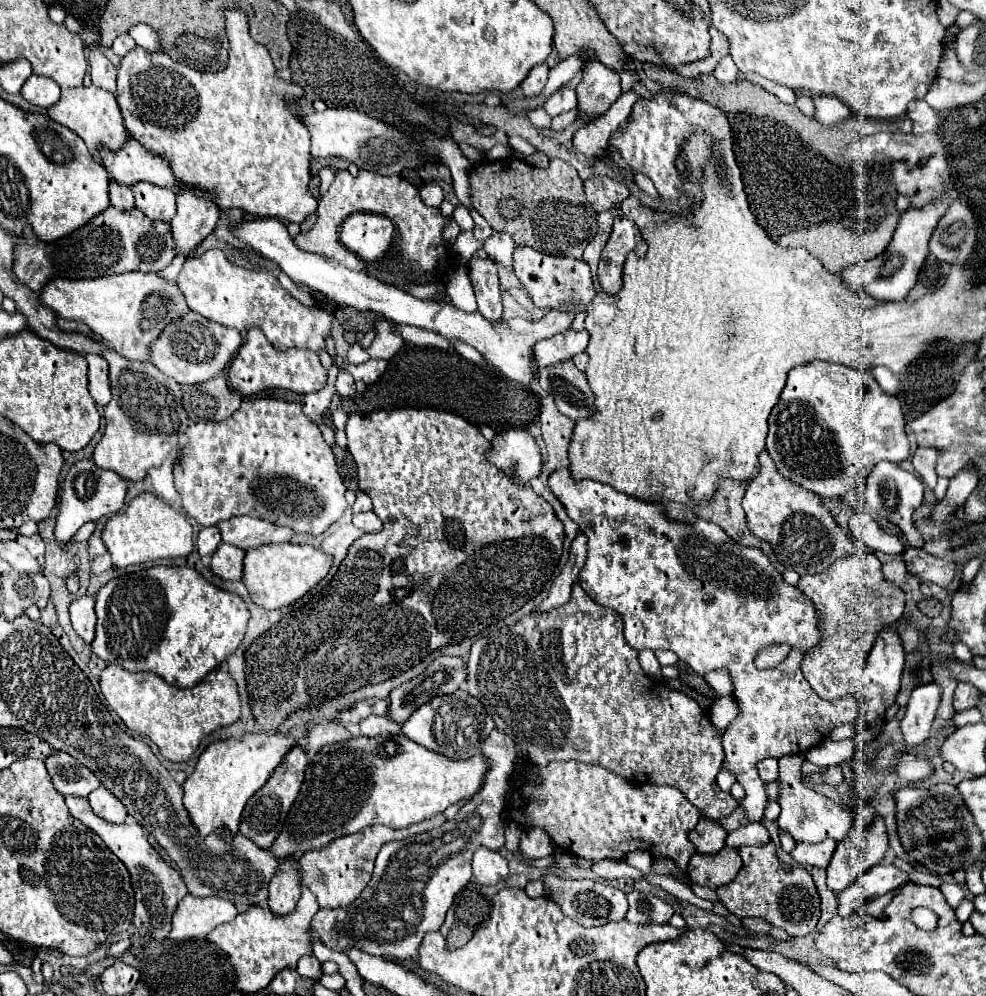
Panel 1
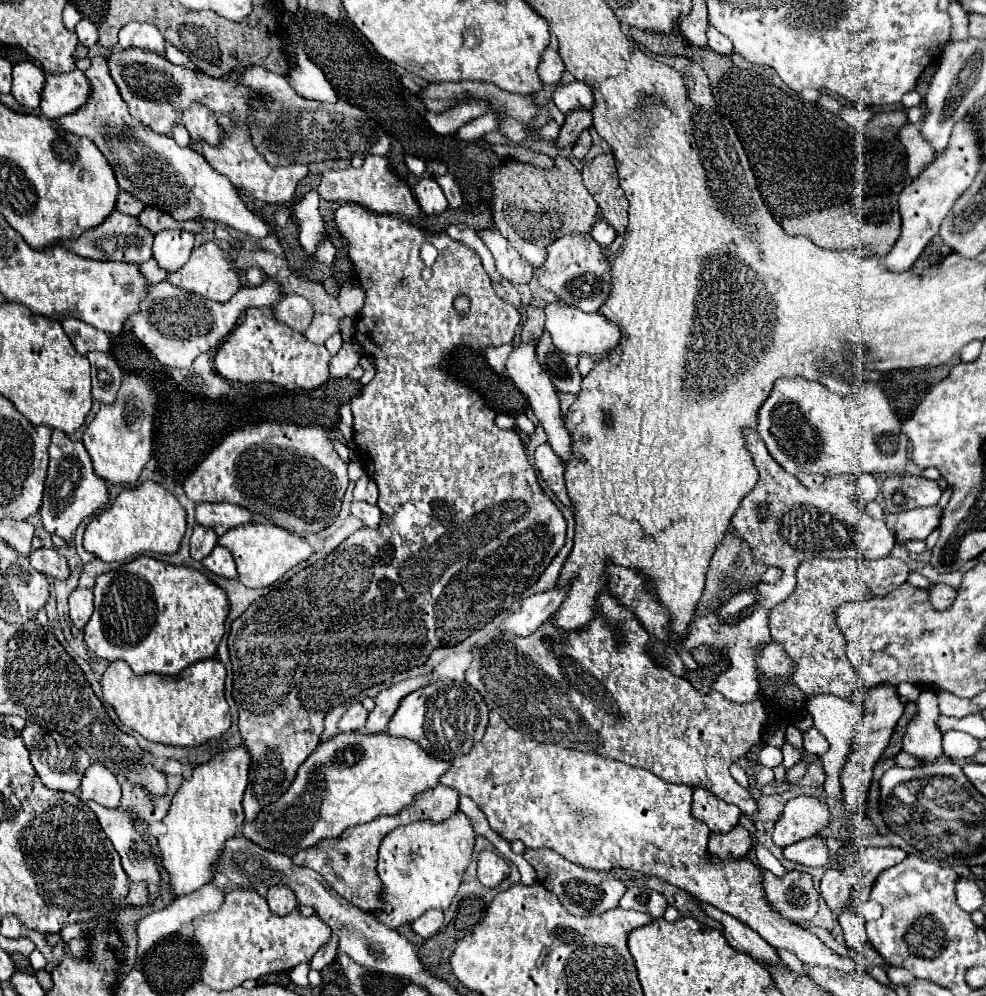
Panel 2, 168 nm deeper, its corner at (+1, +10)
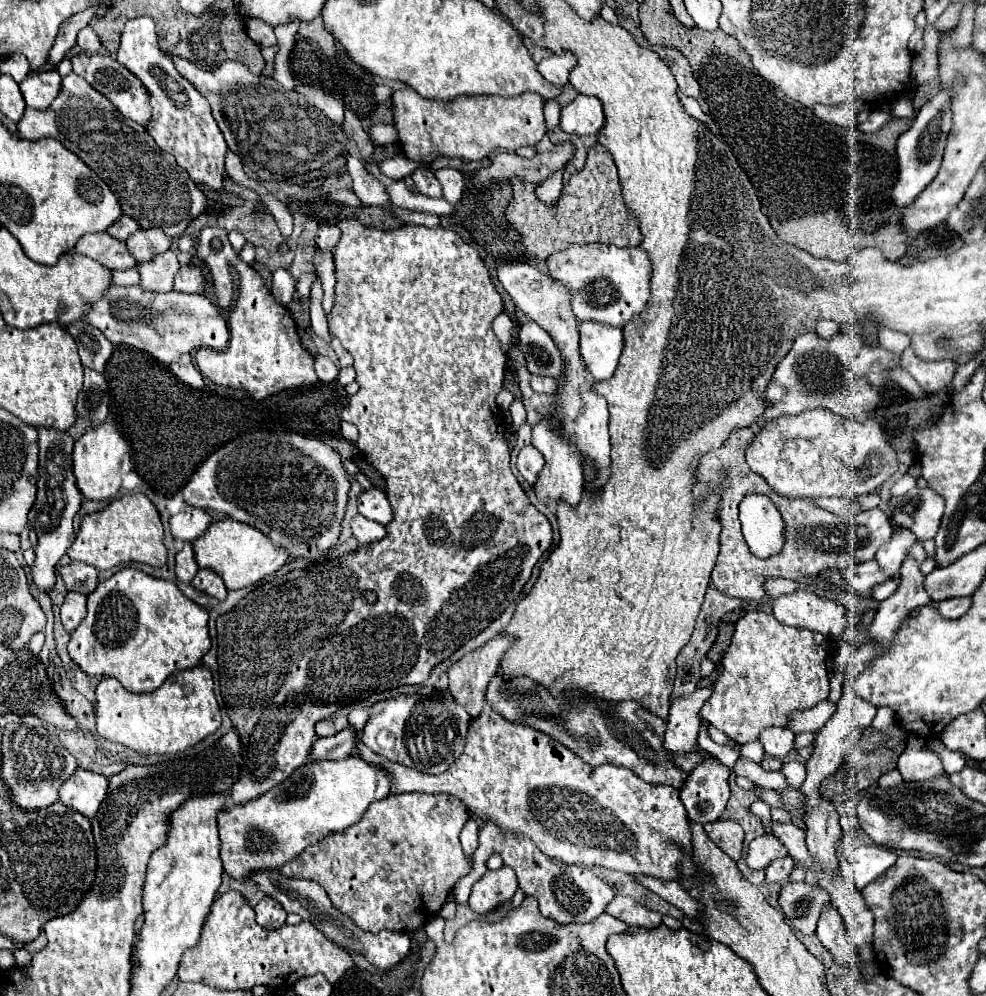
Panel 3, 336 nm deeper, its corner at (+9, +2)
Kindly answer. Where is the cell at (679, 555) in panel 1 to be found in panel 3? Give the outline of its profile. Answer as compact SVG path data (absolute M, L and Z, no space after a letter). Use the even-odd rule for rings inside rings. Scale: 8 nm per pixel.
M526 445L520 453L518 453L518 463L516 463L520 475L534 487L536 483L536 477L540 475L540 469L544 467L544 457L532 447L532 445Z

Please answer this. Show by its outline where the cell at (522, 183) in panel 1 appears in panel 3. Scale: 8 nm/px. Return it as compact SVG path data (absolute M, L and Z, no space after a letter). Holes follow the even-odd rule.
M598 143L588 151L584 169L572 175L558 201L552 205L546 205L536 197L538 185L528 185L526 181L510 181L510 185L512 201L508 203L506 217L508 223L520 233L520 243L524 249L532 253L534 265L542 263L550 253L566 249L568 245L597 242L612 243L616 247L636 247L642 239L636 223L628 217L628 211L622 203L616 165L610 153Z

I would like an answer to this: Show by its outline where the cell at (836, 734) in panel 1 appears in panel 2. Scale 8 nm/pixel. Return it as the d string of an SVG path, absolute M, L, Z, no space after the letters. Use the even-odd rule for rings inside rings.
M812 727L804 733L804 751L814 755L824 755L828 751L828 739L816 727Z

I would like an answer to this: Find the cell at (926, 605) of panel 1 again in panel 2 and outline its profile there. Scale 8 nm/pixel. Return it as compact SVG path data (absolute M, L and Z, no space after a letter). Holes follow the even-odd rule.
M942 583L930 587L930 601L932 601L934 609L938 609L938 611L948 609L948 607L954 603L956 595L958 595L956 589L952 589L952 587L948 587L948 585L942 585Z

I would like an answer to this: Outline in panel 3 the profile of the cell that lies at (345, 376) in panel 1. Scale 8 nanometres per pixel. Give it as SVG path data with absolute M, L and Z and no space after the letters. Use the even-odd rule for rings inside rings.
M314 355L314 361L316 361L316 363L314 363L314 369L316 369L316 375L318 375L320 381L330 383L330 381L336 379L338 367L336 367L328 357L324 357L324 355Z

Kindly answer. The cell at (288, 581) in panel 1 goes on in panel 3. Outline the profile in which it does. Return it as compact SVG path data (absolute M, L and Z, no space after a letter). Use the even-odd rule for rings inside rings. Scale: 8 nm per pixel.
M234 519L214 521L208 527L208 531L202 537L198 537L192 545L196 553L196 563L200 567L216 571L224 579L224 585L230 591L254 585L262 577L272 575L274 571L278 571L290 561L288 551L284 551L282 547L276 547L264 533L256 531L256 527Z

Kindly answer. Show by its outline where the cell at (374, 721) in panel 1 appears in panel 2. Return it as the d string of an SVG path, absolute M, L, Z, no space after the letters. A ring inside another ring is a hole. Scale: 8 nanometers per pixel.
M354 703L352 707L348 707L348 711L338 721L338 729L340 731L360 731L360 725L364 725L366 715L368 711L360 703Z

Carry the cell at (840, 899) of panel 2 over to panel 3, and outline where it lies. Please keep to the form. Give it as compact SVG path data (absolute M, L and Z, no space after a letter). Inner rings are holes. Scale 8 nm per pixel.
M832 903L824 905L824 913L820 913L816 935L840 965L848 965L848 967L856 965L852 941L848 941L844 921Z

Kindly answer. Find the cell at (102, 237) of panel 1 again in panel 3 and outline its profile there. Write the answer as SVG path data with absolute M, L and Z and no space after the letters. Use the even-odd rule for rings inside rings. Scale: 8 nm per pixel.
M106 231L94 233L94 235L84 235L76 243L74 251L84 257L90 257L110 269L130 269L136 265L136 261L132 261L132 255L126 249L126 243L112 239L112 235L108 235Z

